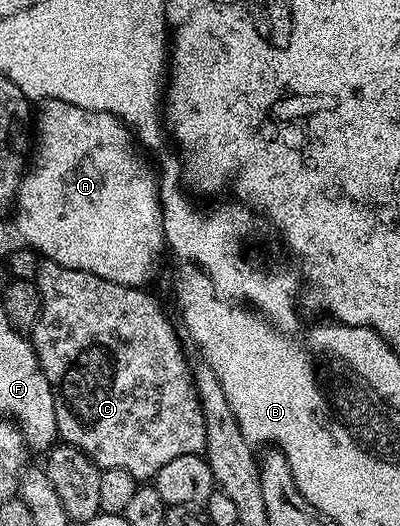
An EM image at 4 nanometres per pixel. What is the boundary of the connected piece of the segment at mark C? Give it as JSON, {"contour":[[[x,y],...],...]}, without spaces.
{"contour":[[[51,262],[41,263],[34,281],[40,291],[40,317],[32,327],[30,339],[32,347],[36,349],[36,357],[46,374],[46,382],[50,382],[54,394],[54,414],[56,415],[56,431],[59,439],[66,444],[72,444],[78,450],[82,450],[94,461],[100,469],[113,468],[114,470],[126,470],[134,474],[137,482],[151,481],[173,458],[182,458],[182,454],[203,453],[206,446],[206,422],[202,414],[200,400],[196,397],[196,385],[194,372],[188,369],[188,360],[180,349],[180,340],[168,321],[168,316],[156,305],[156,300],[150,293],[140,288],[127,288],[121,284],[110,282],[106,278],[98,278],[89,272],[82,270],[70,270],[66,266],[58,266]]]}

